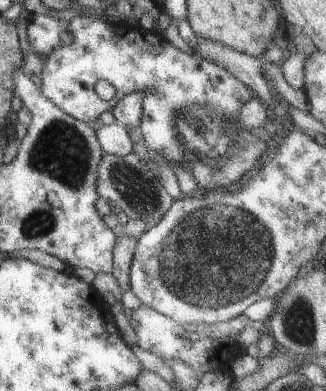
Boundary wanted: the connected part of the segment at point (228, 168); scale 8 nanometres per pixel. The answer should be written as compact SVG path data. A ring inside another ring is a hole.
M77 16L69 22L72 43L54 49L47 57L47 63L40 73L41 93L55 102L65 113L79 121L97 129L95 122L104 111L112 109L131 92L144 95L142 104L142 120L139 128L144 135L149 152L156 153L163 160L192 171L198 181L199 191L211 191L230 188L239 182L241 173L249 173L249 169L262 165L261 156L266 152L268 144L251 133L251 128L243 127L237 121L241 108L253 96L251 89L240 81L233 71L223 69L219 64L202 58L197 53L191 55L173 46L166 37L153 31L145 31L140 26L129 23L113 23L107 19L97 20L89 16ZM99 80L107 80L116 89L110 100L100 101L94 85Z

